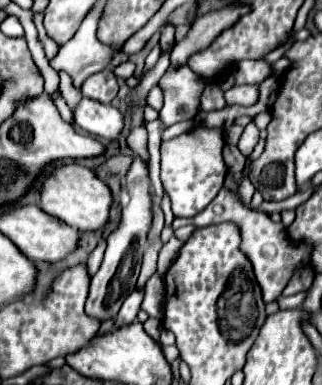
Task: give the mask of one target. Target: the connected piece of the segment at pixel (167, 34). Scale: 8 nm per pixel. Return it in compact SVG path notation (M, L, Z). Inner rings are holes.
M167 23L161 31L161 51L171 51L175 43L175 25Z

